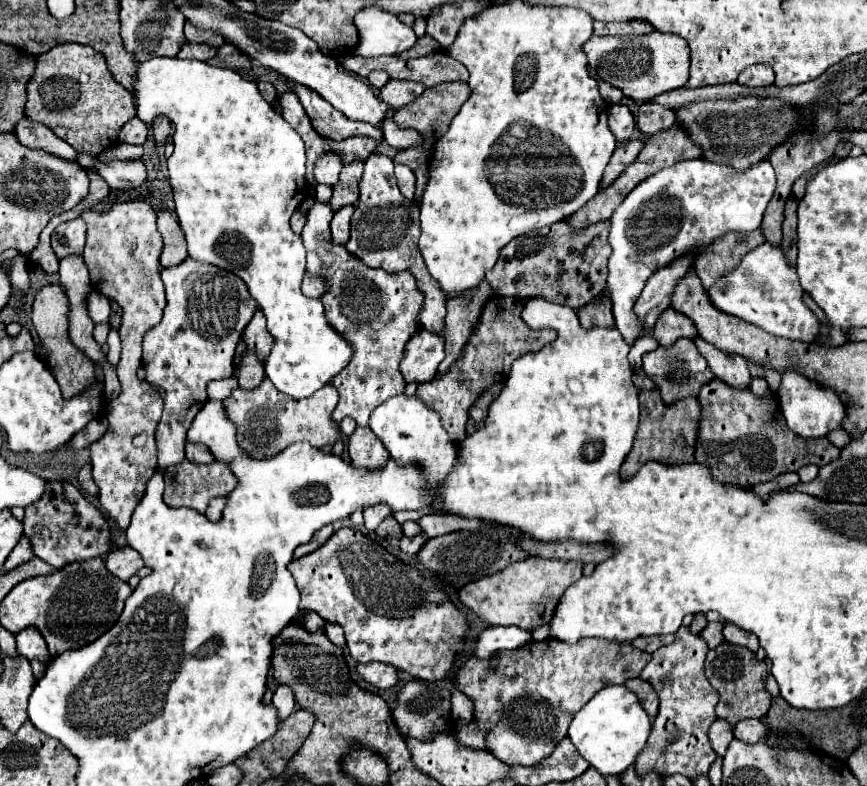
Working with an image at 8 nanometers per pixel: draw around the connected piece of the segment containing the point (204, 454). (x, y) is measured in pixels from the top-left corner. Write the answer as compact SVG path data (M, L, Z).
M186 444L186 460L194 464L212 464L214 456L204 444Z

